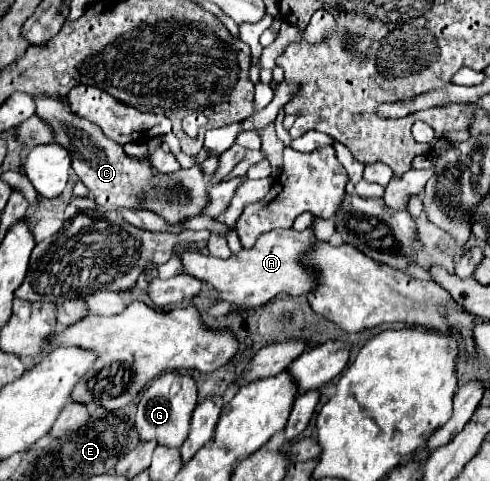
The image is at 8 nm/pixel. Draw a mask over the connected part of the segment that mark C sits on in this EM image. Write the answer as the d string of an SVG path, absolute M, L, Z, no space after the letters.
M35 98L35 116L51 126L53 142L61 144L71 154L71 168L79 176L79 180L91 190L97 204L103 210L117 208L143 208L159 214L169 224L183 222L185 218L197 216L209 202L207 198L207 182L199 166L189 170L179 170L173 174L159 174L151 170L147 164L141 164L137 158L133 160L123 152L119 144L105 138L97 124L87 122L85 118L77 118L69 112L61 98Z

